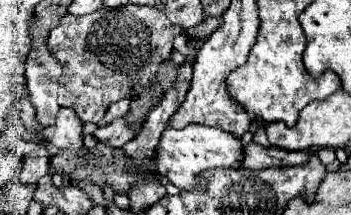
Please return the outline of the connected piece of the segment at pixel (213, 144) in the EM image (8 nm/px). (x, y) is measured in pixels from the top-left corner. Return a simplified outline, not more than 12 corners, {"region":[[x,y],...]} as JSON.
{"region":[[166,127],[158,175],[196,189],[198,173],[238,167],[242,143],[218,127]]}

